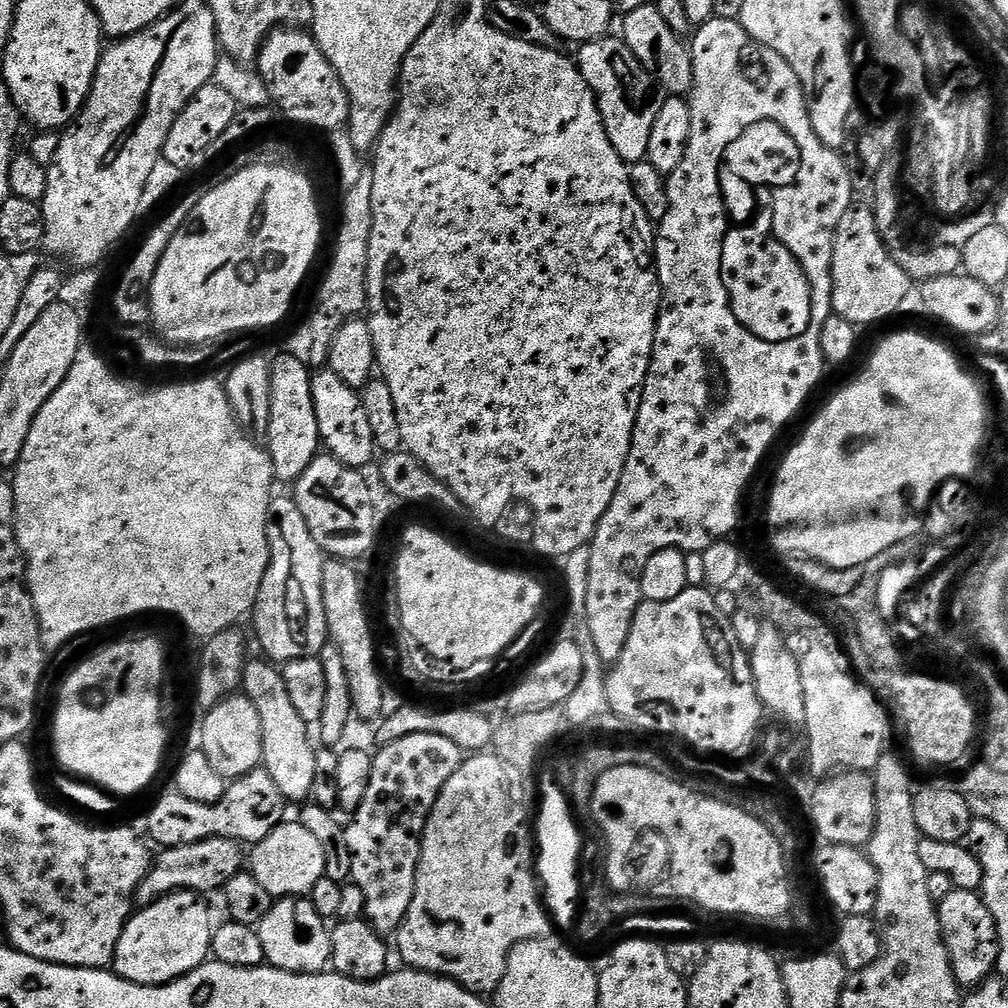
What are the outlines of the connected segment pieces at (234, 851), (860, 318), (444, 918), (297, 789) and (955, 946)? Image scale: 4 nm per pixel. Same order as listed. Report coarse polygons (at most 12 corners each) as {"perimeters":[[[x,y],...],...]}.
{"perimeters":[[[230,838],[163,849],[140,908],[170,892],[219,893],[246,864]],[[867,203],[842,214],[832,243],[832,311],[888,320],[914,282]],[[472,754],[430,810],[409,969],[491,997],[554,921],[528,779]],[[244,665],[243,695],[262,722],[262,767],[285,801],[304,802],[317,749],[284,673]],[[979,891],[938,901],[961,989],[996,971],[998,930]]]}

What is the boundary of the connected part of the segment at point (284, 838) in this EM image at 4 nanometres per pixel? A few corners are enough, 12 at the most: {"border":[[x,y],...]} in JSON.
{"border":[[281,822],[250,852],[274,898],[311,897],[326,870],[315,834]]}

